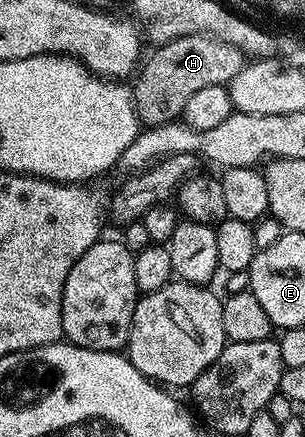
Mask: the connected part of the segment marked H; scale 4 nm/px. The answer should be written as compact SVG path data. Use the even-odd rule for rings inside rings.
M181 36L178 40L154 47L152 51L149 61L136 69L131 83L133 110L136 119L140 123L142 120L145 128L176 121L187 98L191 98L195 90L203 90L203 86L212 84L225 86L243 67L242 53L222 40L207 36Z

